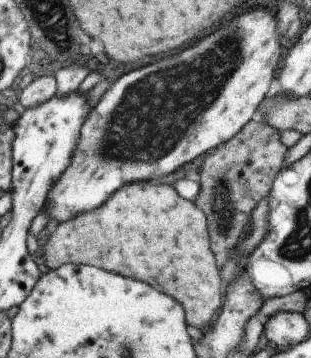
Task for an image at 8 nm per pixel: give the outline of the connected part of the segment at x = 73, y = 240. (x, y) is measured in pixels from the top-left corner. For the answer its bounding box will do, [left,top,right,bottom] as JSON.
[44,184,228,331]

